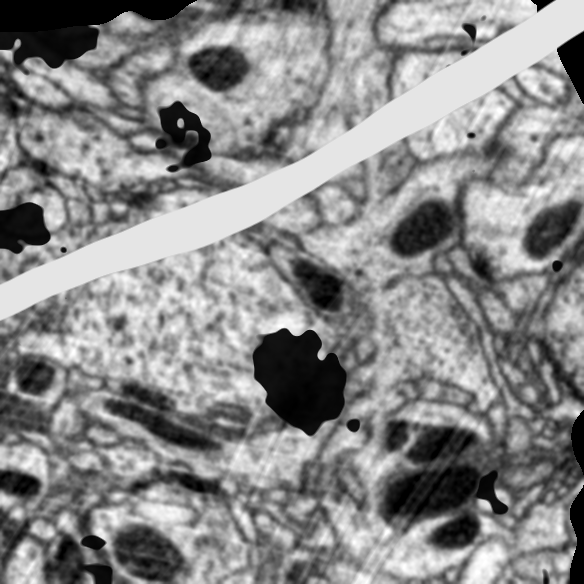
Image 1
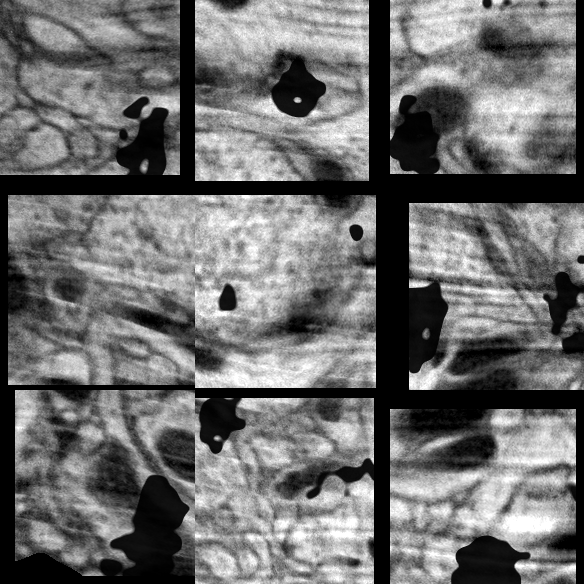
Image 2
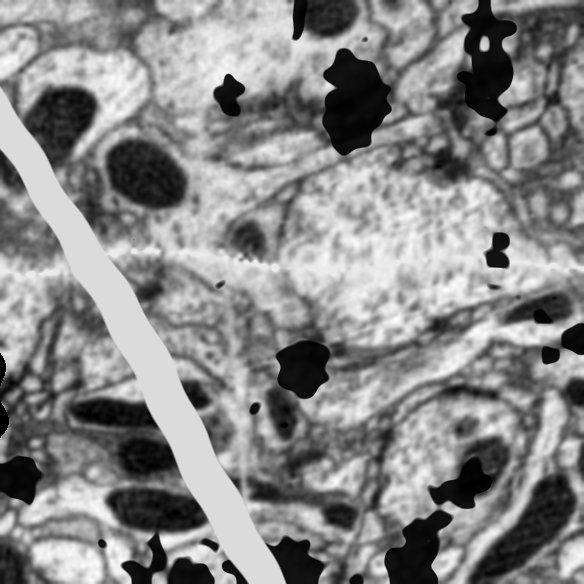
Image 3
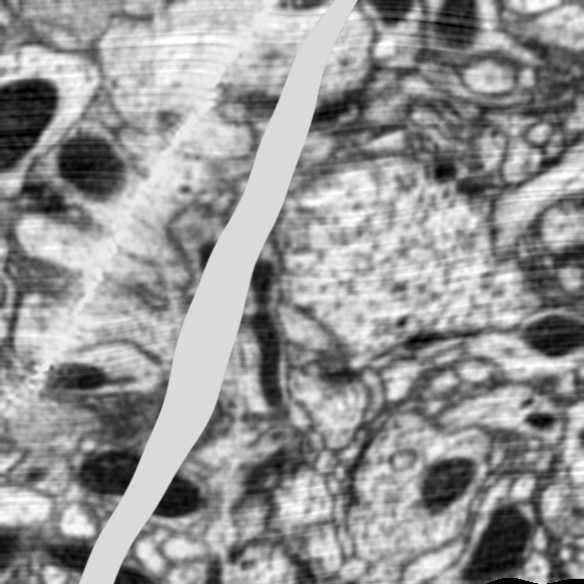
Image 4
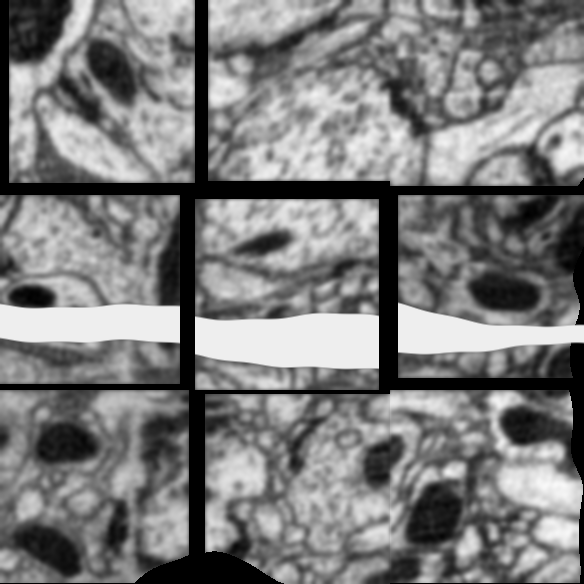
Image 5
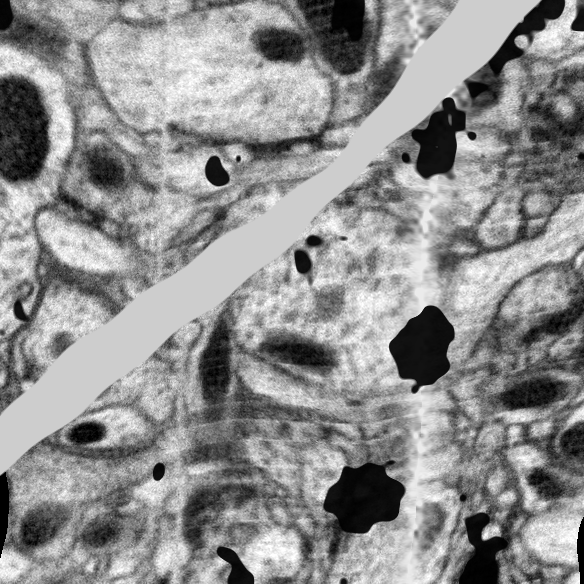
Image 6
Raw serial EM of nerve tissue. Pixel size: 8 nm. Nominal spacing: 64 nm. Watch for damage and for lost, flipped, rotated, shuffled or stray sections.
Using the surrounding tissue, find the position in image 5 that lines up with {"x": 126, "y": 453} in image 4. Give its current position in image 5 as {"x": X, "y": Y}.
{"x": 73, "y": 419}

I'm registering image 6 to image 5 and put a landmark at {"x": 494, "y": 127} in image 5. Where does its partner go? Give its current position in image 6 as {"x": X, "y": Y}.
{"x": 532, "y": 250}

